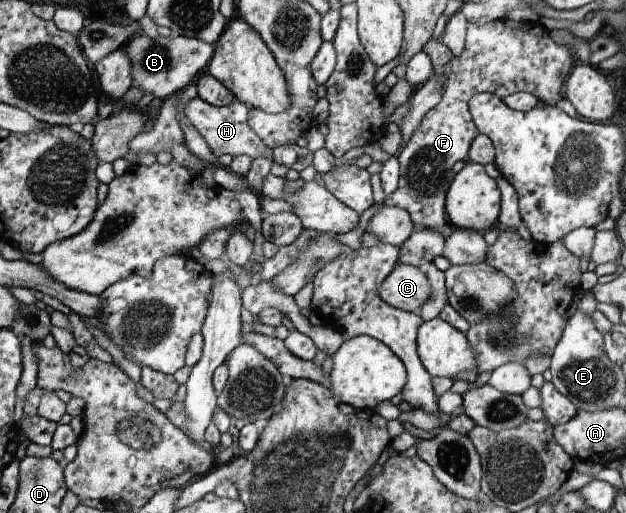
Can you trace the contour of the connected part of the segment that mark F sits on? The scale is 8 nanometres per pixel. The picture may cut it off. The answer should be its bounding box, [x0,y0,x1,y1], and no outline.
[384,18,573,238]

